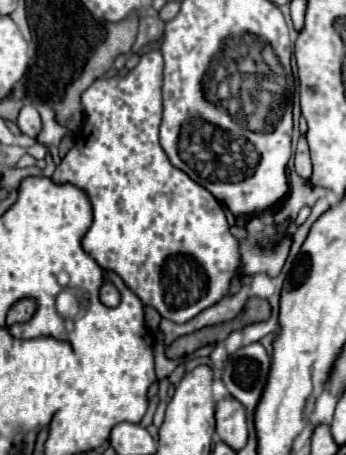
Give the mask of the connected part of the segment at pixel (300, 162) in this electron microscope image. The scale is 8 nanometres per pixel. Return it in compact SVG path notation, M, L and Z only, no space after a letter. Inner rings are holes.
M305 135L299 137L297 149L295 149L295 171L305 179L311 177L311 157L309 157L309 145Z

